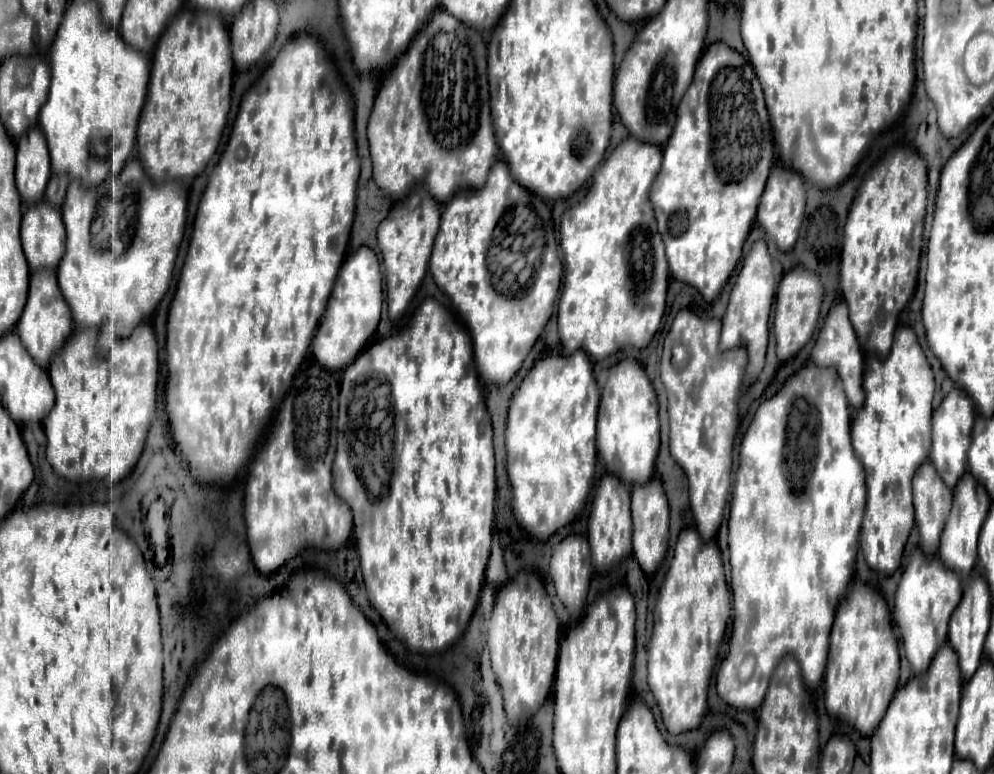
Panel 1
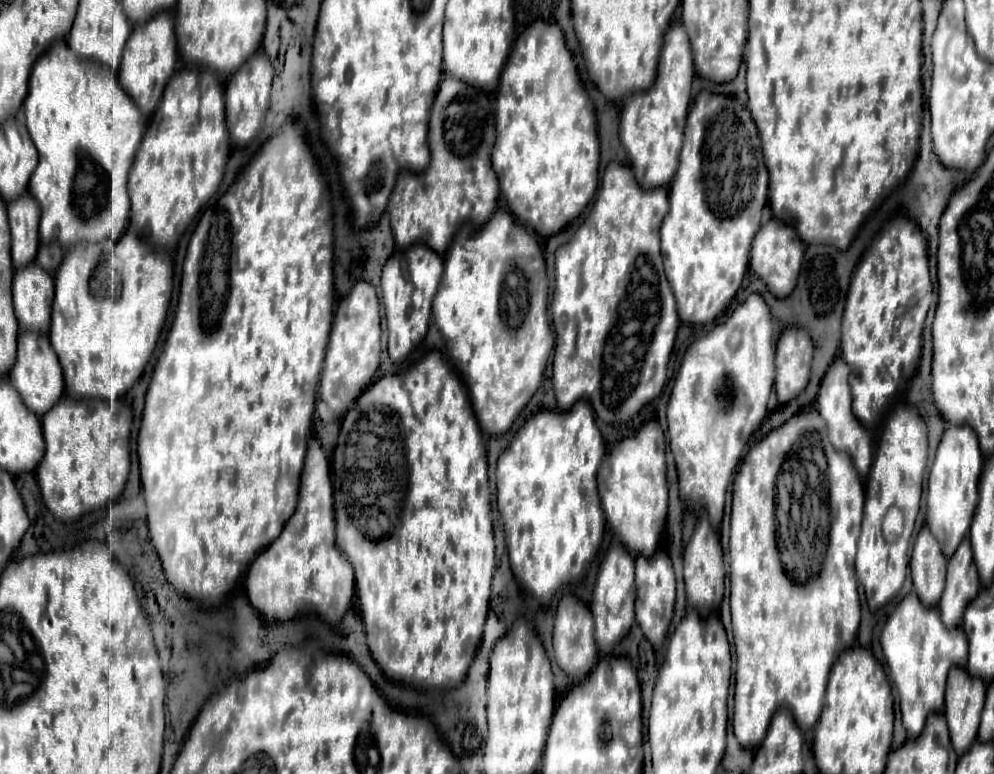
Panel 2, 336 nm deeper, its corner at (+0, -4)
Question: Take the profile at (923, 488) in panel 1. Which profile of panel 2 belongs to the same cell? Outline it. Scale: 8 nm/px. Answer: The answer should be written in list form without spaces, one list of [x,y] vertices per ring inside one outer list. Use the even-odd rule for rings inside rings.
[[[927,525],[921,527],[911,555],[911,577],[913,589],[921,603],[927,607],[937,607],[943,587],[945,587],[947,557],[941,551],[937,537]]]

